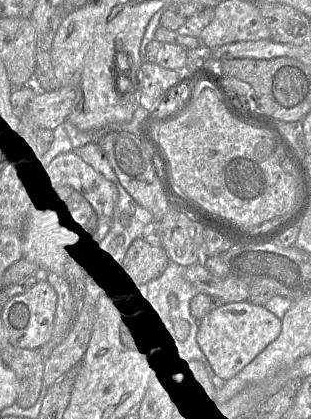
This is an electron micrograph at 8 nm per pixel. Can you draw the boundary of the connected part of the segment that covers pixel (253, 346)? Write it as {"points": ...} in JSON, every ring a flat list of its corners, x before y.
{"points":[[245,301,222,303,198,321,197,339,218,381,234,377,281,332,281,320,264,305]]}

